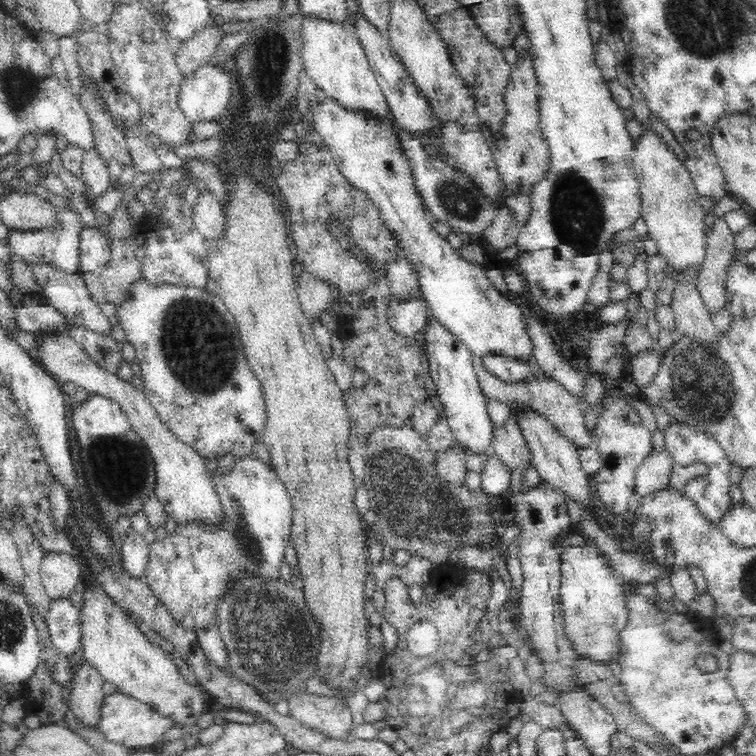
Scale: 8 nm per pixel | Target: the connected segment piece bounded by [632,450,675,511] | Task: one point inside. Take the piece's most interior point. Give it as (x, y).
(653, 475)

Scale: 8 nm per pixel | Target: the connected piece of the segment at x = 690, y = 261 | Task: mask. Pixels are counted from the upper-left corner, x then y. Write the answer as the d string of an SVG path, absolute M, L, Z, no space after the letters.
M642 124L643 133L635 143L633 152L633 170L635 178L639 183L641 193L641 218L648 225L649 237L654 239L659 248L659 253L673 266L679 273L688 271L699 272L701 264L704 262L707 242L706 218L702 206L700 206L698 191L693 184L693 179L675 153L669 149L668 145L662 141L651 128L645 128Z

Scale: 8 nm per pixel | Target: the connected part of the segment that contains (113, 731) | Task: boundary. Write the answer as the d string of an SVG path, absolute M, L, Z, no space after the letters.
M116 693L105 696L101 705L99 731L111 742L124 745L133 751L137 749L158 749L165 733L173 728L171 719L158 715L148 704L143 704L126 694Z

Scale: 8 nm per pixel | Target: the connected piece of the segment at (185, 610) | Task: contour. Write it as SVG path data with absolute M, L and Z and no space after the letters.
M254 455L238 457L230 470L217 470L210 477L220 499L222 520L192 520L188 524L176 524L172 534L168 533L168 537L149 545L148 566L143 578L160 603L170 611L172 618L180 626L194 632L217 628L217 606L236 581L247 579L248 574L258 577L260 581L280 578L280 564L284 560L286 542L291 538L293 523L293 502L270 462Z

